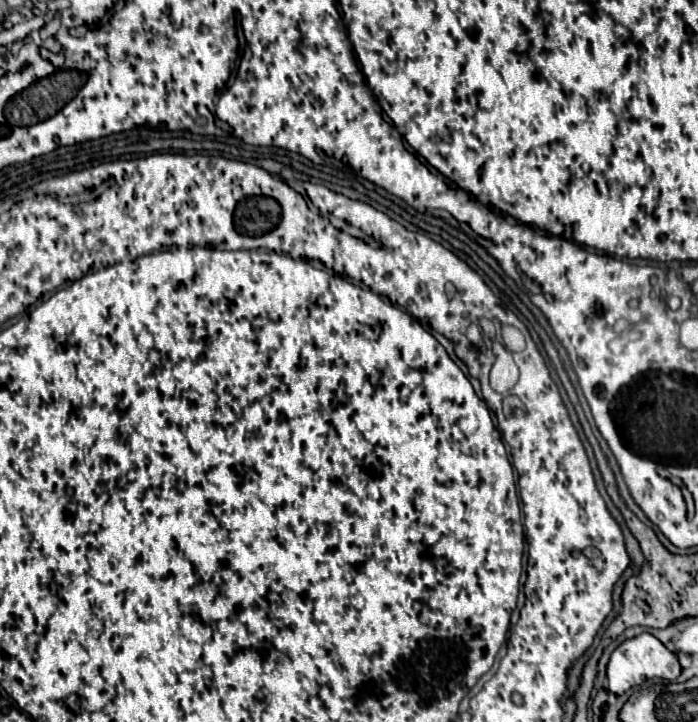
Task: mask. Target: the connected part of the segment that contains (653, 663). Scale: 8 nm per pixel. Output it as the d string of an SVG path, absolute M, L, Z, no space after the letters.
M641 633L633 639L625 639L613 653L607 663L607 681L609 681L609 691L615 695L623 695L627 689L633 685L641 685L645 679L651 677L665 677L669 681L677 679L681 675L681 667L677 661L677 655L671 653L657 637L651 633Z

